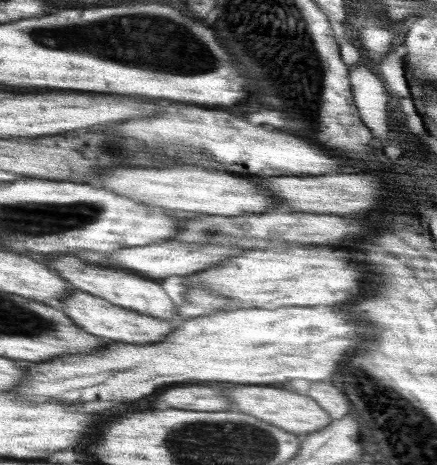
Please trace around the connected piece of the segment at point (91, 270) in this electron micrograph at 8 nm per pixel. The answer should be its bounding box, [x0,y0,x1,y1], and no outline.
[52,254,178,321]

